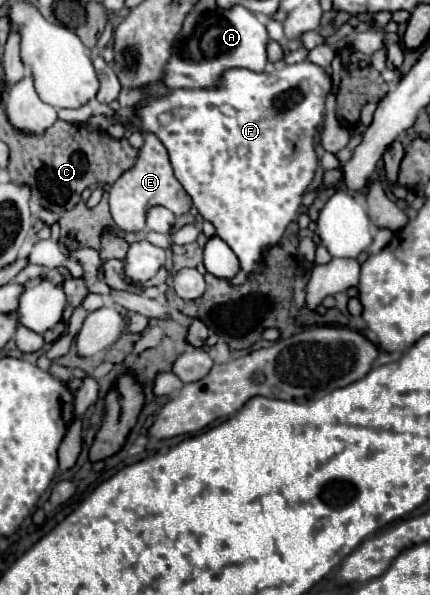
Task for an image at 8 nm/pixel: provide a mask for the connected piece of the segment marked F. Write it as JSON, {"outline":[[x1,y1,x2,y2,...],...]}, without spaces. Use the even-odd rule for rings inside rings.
{"outline":[[301,61,295,65,281,65,281,67,275,67,273,73,269,73,269,71,255,73,249,69,229,69,223,75,221,85,217,89,175,89,167,97,159,97,153,103,149,103,147,107,141,107,137,113,137,121,131,121,131,125,137,125,141,131,151,131,163,141,163,145,169,151,169,159,175,169,175,177,185,187,185,191,191,195,193,205,203,215,203,219,207,219,215,225,217,237,221,237,235,251,235,255,239,257,241,269,247,273,251,273,257,267,257,263,261,259,261,251,265,247,277,245,279,239,283,237,287,225,297,219,297,211,299,211,303,193,309,187,309,183,313,181,313,175,317,169,317,153,315,153,315,139,313,137,315,137,317,129,321,127,323,111,325,111,325,97,331,91,331,85,333,85,331,73,311,61]]}

